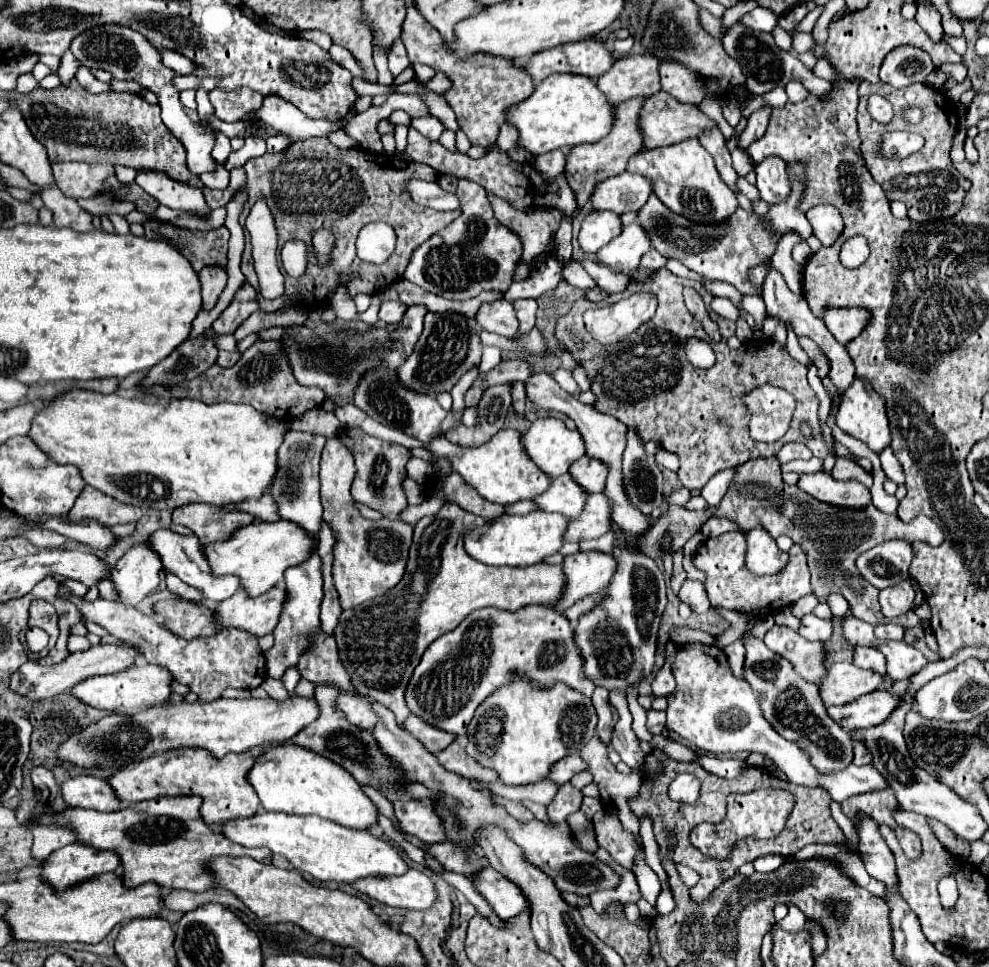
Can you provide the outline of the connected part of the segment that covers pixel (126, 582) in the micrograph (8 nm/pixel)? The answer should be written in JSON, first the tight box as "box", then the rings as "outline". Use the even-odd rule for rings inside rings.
{"box":[112,540,162,606],"outline":[[[146,540],[130,546],[126,554],[112,568],[112,582],[120,594],[120,602],[126,606],[136,606],[146,594],[156,590],[162,570],[158,554],[146,550]]]}

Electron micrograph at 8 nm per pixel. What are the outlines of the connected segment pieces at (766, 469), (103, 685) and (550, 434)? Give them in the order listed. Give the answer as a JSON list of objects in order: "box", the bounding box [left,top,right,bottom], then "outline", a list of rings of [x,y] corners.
[{"box":[714,456,944,624],"outline":[[[776,456],[754,458],[740,464],[736,468],[734,480],[730,482],[728,494],[718,504],[714,516],[728,518],[742,530],[762,526],[774,538],[782,534],[790,536],[794,544],[800,544],[800,548],[808,556],[808,568],[812,574],[812,588],[816,596],[828,596],[830,592],[842,594],[850,602],[850,612],[870,624],[878,624],[880,618],[883,618],[878,604],[880,590],[870,586],[870,582],[866,582],[858,574],[854,566],[856,556],[890,538],[900,538],[906,542],[922,540],[930,546],[938,546],[944,540],[940,528],[934,526],[928,516],[918,516],[910,524],[904,524],[898,516],[884,514],[874,504],[868,504],[862,510],[846,510],[818,502],[816,498],[810,498],[806,492],[802,492],[798,486],[786,486],[782,482],[780,462],[776,460]]]},{"box":[72,664,172,710],"outline":[[[144,664],[144,666],[132,666],[130,670],[110,674],[110,676],[92,676],[82,680],[72,688],[72,694],[80,698],[84,704],[90,704],[94,708],[104,710],[146,710],[146,706],[162,706],[168,702],[172,694],[172,674],[164,666]]]},{"box":[522,418,586,476],"outline":[[[538,418],[522,438],[526,452],[548,476],[566,474],[570,464],[586,454],[578,430],[568,430],[560,418]]]}]

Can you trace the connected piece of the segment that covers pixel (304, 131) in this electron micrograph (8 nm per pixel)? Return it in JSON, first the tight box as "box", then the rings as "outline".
{"box":[242,94,342,142],"outline":[[[268,94],[261,108],[244,115],[242,121],[252,124],[257,118],[258,122],[266,122],[268,126],[276,128],[280,134],[290,136],[292,142],[304,140],[308,136],[328,136],[332,130],[342,128],[340,120],[332,122],[332,120],[306,118],[296,106],[290,106],[290,102],[274,94]]]}

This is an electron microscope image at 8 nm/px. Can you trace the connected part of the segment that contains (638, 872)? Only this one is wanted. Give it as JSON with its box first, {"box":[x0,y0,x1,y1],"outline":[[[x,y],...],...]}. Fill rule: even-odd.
{"box":[632,854,660,906],"outline":[[[638,854],[638,858],[634,858],[632,872],[634,872],[636,880],[638,880],[642,898],[646,898],[654,906],[656,898],[660,894],[660,882],[658,882],[656,872],[652,872],[652,868],[646,864],[646,856],[644,854]]]}

